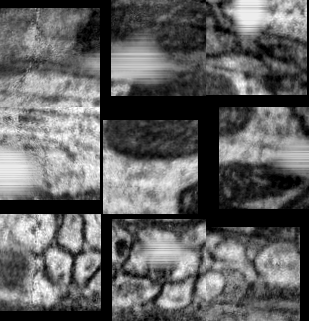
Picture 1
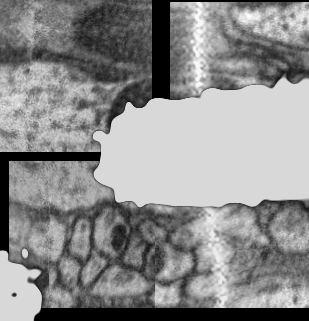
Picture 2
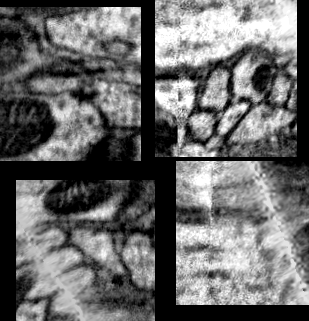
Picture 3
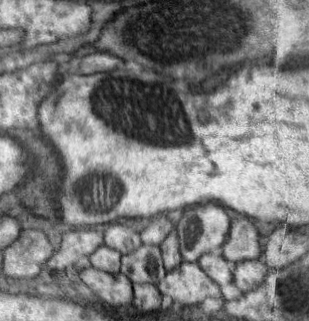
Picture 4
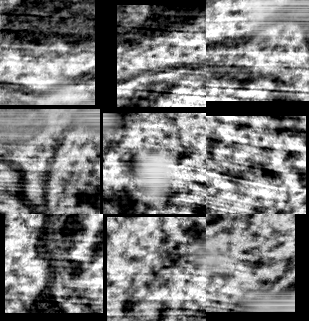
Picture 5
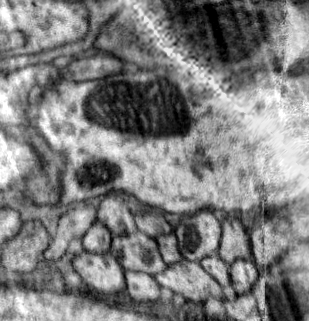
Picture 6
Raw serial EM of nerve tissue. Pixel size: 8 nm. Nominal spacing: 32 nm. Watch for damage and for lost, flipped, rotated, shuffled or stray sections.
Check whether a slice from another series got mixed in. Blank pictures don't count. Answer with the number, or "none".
5

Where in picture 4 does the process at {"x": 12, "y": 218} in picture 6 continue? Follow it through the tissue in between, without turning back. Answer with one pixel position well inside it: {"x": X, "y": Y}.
{"x": 4, "y": 232}

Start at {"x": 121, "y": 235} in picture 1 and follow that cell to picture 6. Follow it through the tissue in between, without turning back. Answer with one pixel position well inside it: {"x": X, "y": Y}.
{"x": 198, "y": 236}

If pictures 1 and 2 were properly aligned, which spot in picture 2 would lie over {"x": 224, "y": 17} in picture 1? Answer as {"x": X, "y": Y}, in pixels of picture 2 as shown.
{"x": 238, "y": 23}

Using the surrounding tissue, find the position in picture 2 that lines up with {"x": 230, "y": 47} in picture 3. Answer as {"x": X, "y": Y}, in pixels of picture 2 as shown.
{"x": 89, "y": 198}

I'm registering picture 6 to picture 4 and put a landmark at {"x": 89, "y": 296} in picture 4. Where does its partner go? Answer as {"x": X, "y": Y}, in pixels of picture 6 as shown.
{"x": 78, "y": 284}

